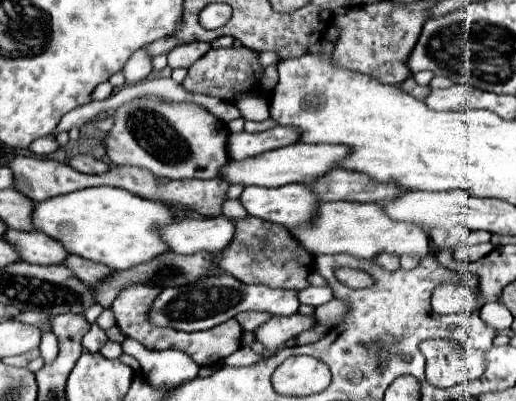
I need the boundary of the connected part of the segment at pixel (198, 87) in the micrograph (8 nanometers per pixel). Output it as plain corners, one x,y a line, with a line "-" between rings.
227,47
227,49
211,49
203,55
195,65
189,67
189,73
183,81
183,87
189,93
211,95
229,103
237,103
243,95
261,95
261,79
263,65
259,63
259,53
247,47

